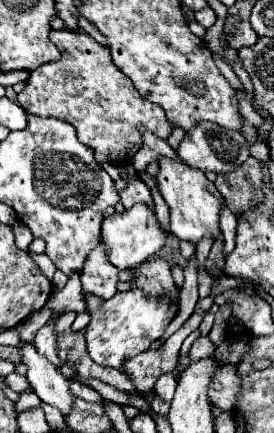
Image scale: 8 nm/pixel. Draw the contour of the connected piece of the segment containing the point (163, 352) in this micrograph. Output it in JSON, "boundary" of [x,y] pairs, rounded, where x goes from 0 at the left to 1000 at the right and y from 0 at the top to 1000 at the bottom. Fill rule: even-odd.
{"boundary":[[[708,718],[686,741],[577,806],[540,806],[482,829],[460,829],[445,843],[445,861],[460,871],[474,871],[489,898],[518,912],[547,908],[555,894],[569,889],[577,871],[599,861],[628,861],[642,838],[650,838],[650,811],[664,788],[730,755],[745,723],[737,718]]]}

